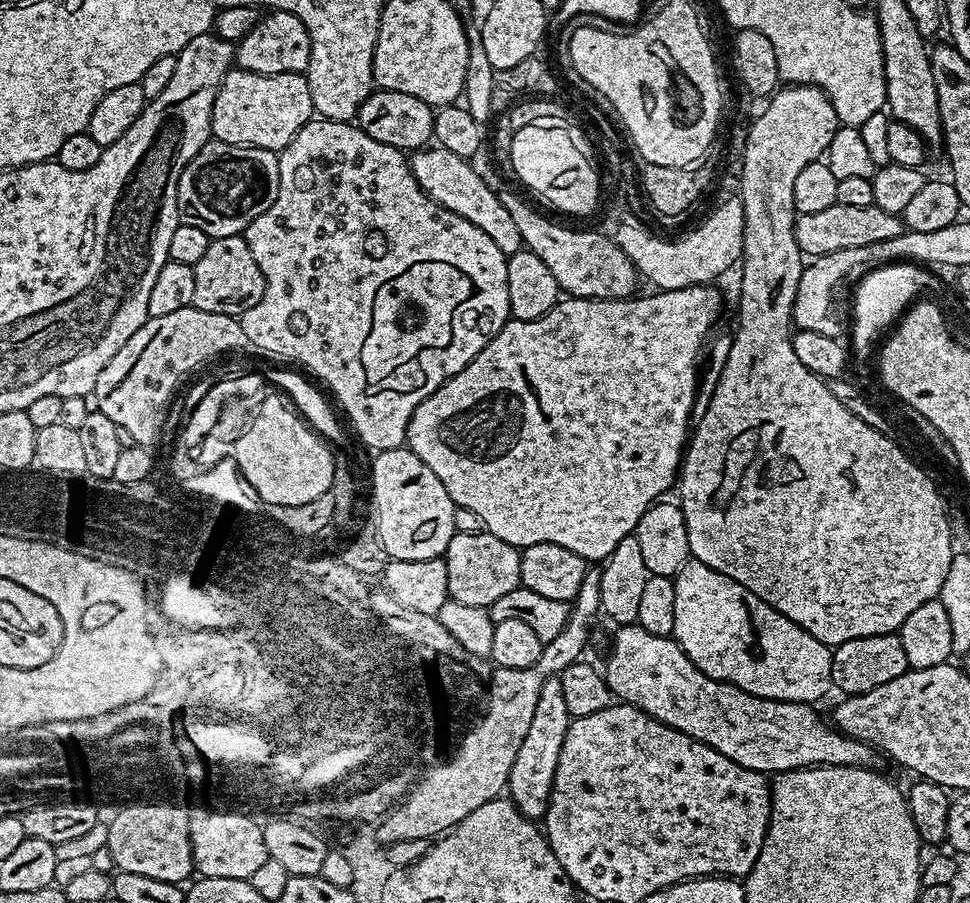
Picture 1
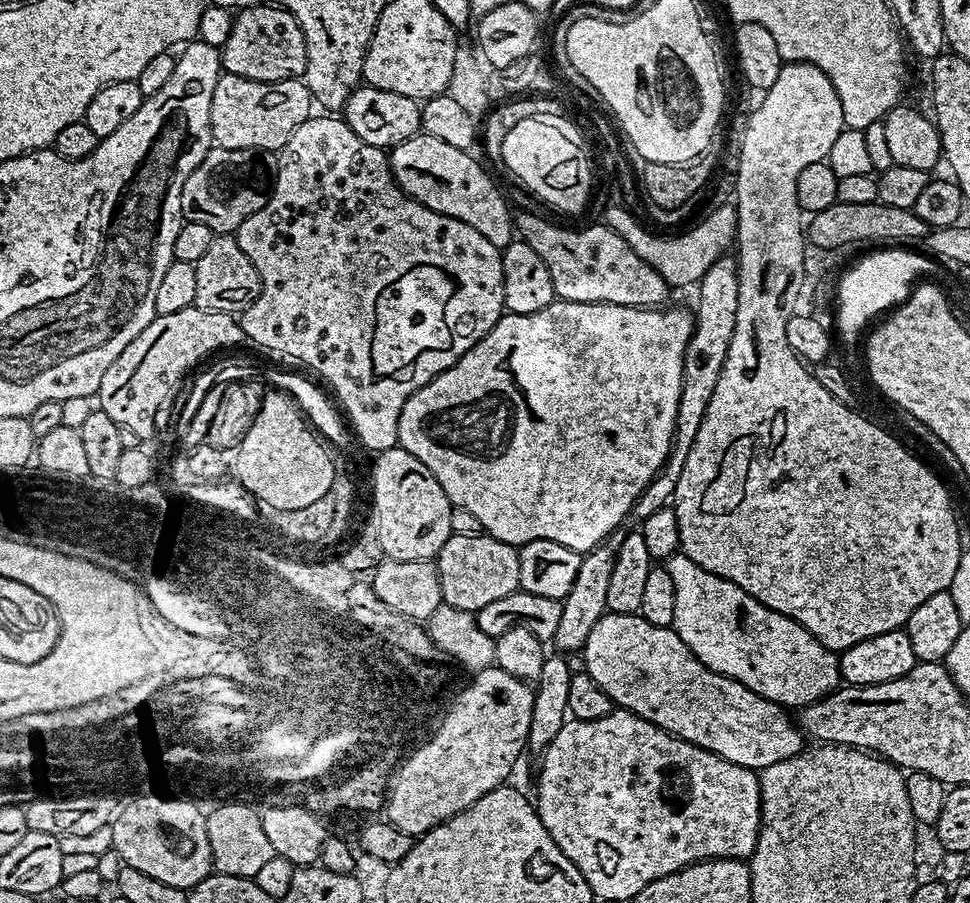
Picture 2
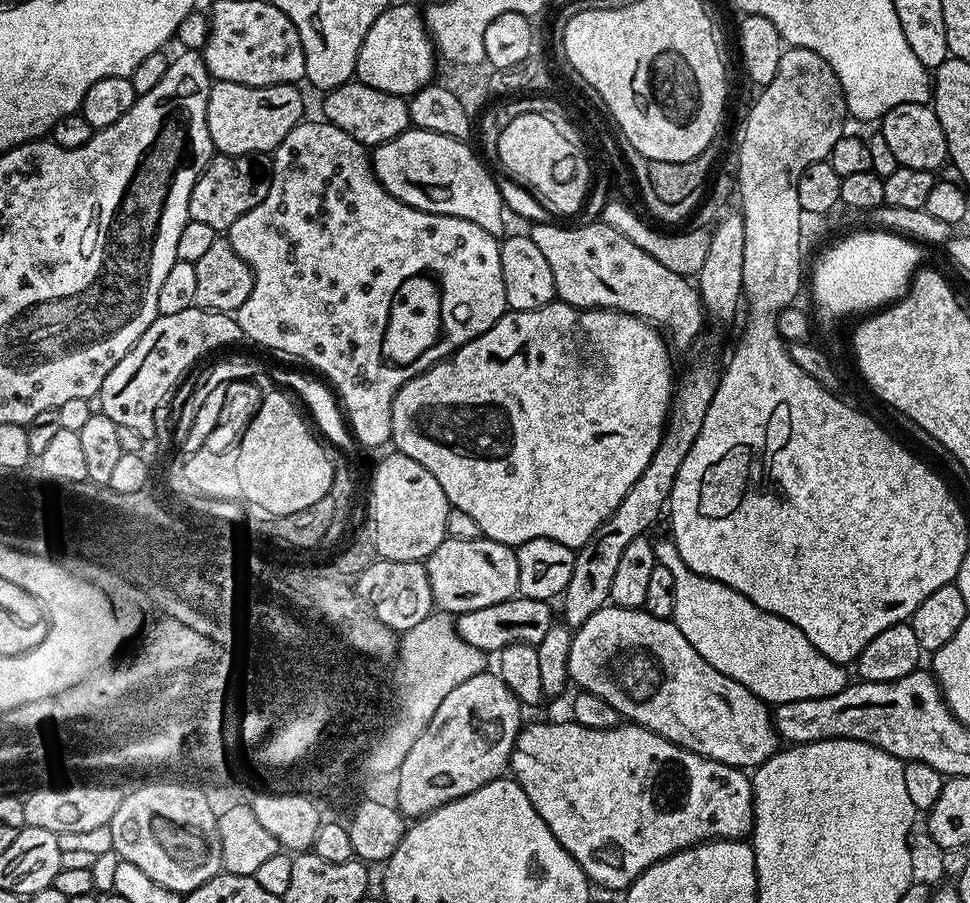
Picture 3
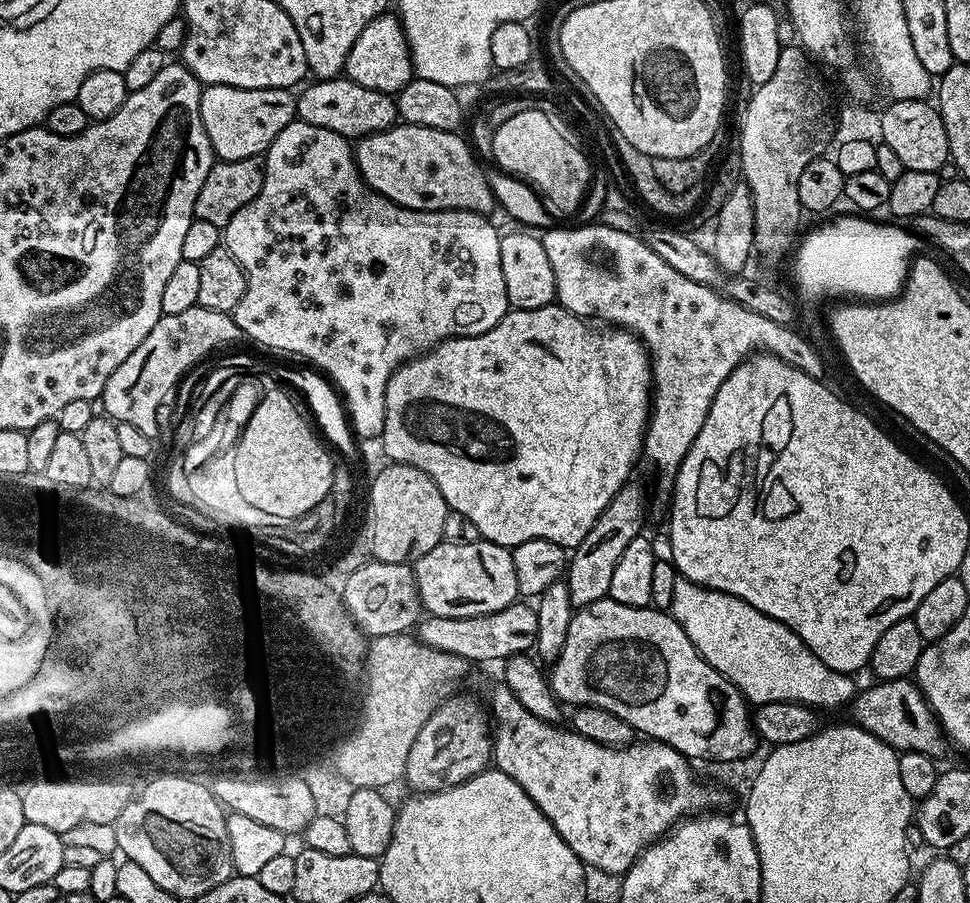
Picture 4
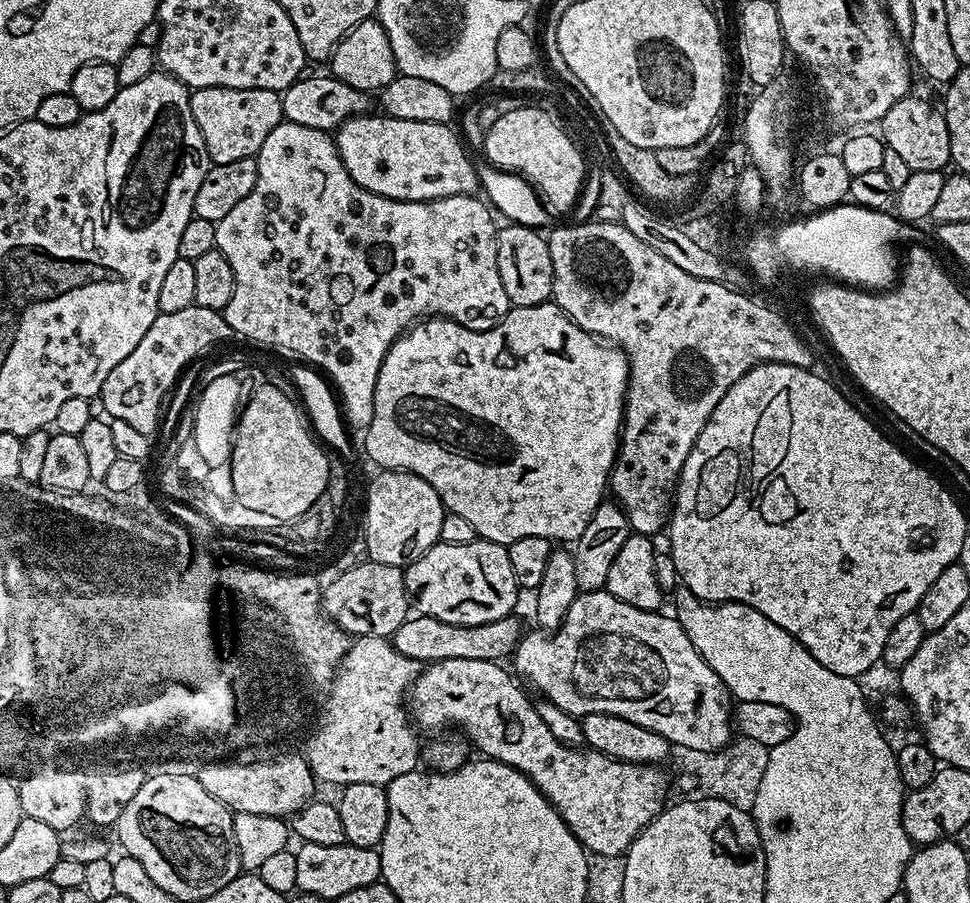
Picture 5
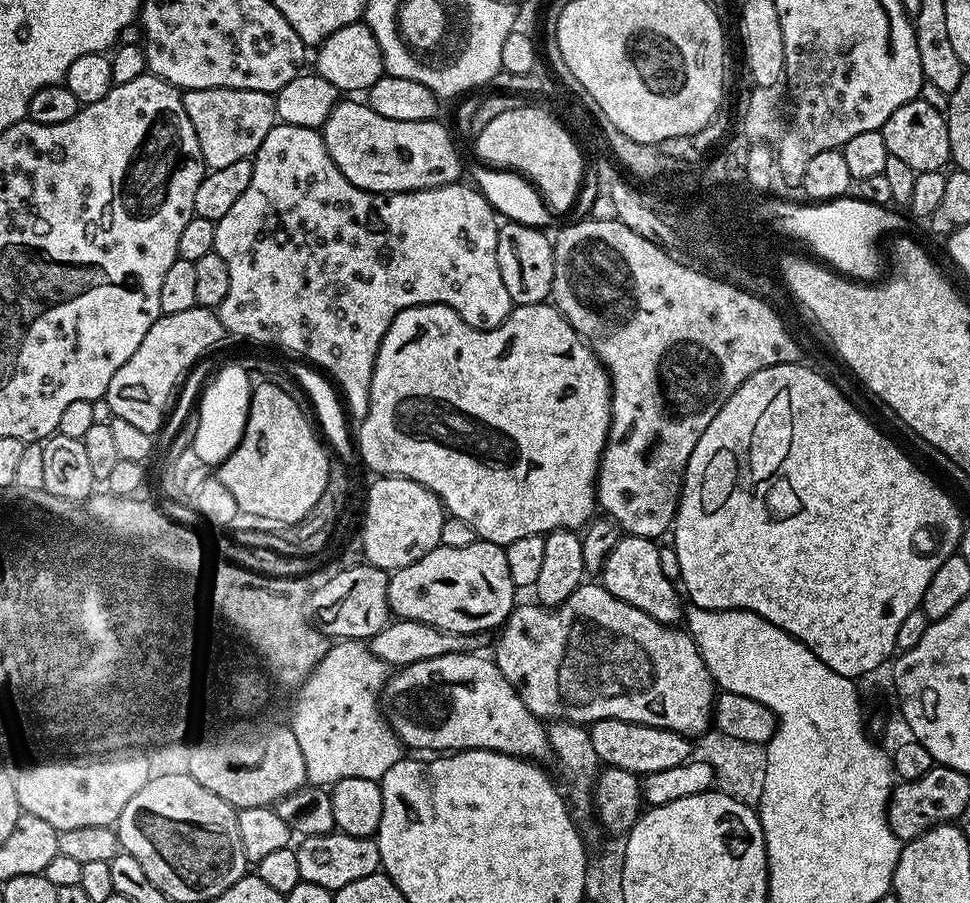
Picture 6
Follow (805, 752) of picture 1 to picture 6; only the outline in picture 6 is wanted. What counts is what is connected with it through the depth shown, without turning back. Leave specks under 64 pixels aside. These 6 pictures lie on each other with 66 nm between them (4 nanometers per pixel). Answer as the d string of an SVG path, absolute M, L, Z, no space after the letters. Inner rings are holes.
M600 582L579 584L559 608L531 603L513 607L499 629L494 659L498 670L516 687L522 702L535 716L545 722L569 720L585 726L602 718L618 718L674 730L689 738L703 737L709 731L718 689L687 631L676 633L675 627L642 614L642 610L614 598Z

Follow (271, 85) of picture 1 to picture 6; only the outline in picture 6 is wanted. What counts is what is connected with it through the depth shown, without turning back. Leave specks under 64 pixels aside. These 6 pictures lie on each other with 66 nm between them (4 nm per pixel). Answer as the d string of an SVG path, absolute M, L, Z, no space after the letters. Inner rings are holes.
M189 88L183 93L183 97L186 114L190 122L194 122L194 134L198 134L198 146L202 150L205 169L208 170L230 166L233 162L255 157L266 134L270 134L270 130L278 122L276 101L270 92L237 88Z

